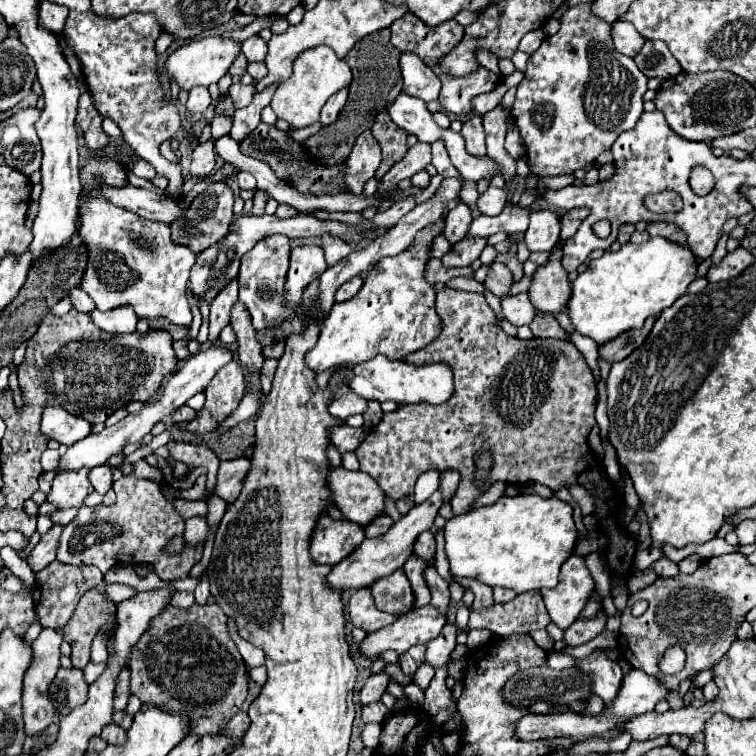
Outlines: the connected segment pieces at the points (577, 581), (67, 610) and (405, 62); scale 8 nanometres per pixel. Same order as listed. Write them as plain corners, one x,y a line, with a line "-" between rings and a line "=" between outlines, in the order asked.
571,555
563,565
559,573
559,585
553,589
541,589
543,601
547,605
547,611
551,615
551,621
567,629
577,615
581,613
585,601
593,593
595,583
591,579
591,573
585,567
583,557
=
53,561
51,565
47,565
35,577
37,577
37,581
35,581
33,599
37,603
37,613
39,613
41,625
43,627
53,627
53,629
63,629
65,623
71,619
73,609
77,607
81,595
85,591
97,587
103,581
103,573
93,565
75,567
75,565
65,565
61,561
=
401,53
401,73
403,73
403,91
423,99
425,103
435,101
439,97
441,81
437,75
423,65
423,61
415,53

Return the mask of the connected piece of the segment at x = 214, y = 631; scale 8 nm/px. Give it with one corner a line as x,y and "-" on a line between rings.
167,605
157,617
151,619
147,633
131,647
131,659
127,663
131,671
131,695
139,697
141,703
157,705
165,713
181,715
189,721
189,735
221,735
225,723
241,709
247,697
247,673
245,661
241,659
235,643
229,639
225,627
225,613
219,605
197,605
187,609

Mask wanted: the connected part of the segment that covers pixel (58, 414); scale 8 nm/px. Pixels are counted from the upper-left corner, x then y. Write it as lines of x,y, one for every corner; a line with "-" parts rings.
47,405
43,407
41,415
41,433
47,439
55,439
69,447
73,445
73,441
87,437
91,433
91,425
85,419
71,415
61,407

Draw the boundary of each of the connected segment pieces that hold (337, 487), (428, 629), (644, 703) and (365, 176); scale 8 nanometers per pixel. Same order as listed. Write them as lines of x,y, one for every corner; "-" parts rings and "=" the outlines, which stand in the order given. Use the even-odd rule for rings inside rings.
329,467
327,487
331,501
339,507
345,519
367,525
373,517
383,513
385,493
363,471
349,471
345,467
=
431,605
417,607
413,609
413,613
399,617
393,625
367,633
367,637
359,643
359,655
373,659
389,649
395,653
405,653
405,649
417,643
425,645
429,639
437,637
439,629
445,623
445,617
441,617
441,613
437,613
437,609
433,609
=
631,669
623,675
617,697
611,703
605,703
603,711
595,717
633,717
647,713
655,707
657,701
667,697
667,689
659,685
655,677
=
371,129
363,131
353,149
351,155
347,157
347,187
351,193
359,195
363,191
363,185
375,175
379,163
381,163
381,145
377,139
371,135

